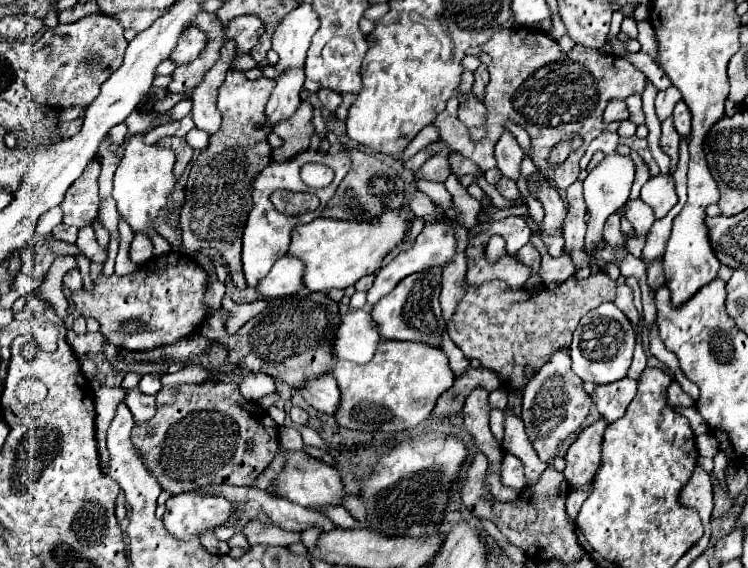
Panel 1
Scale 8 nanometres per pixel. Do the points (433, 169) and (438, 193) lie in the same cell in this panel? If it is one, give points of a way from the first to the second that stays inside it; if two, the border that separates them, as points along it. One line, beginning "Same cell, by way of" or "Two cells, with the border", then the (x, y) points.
Two cells, with the border (414, 176), (419, 176), (420, 178), (431, 180), (432, 182), (444, 183)

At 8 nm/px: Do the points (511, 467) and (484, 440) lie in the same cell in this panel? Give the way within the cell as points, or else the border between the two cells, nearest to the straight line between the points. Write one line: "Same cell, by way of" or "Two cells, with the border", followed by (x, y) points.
Two cells, with the border (505, 453), (499, 473), (501, 485), (516, 490), (520, 495)

